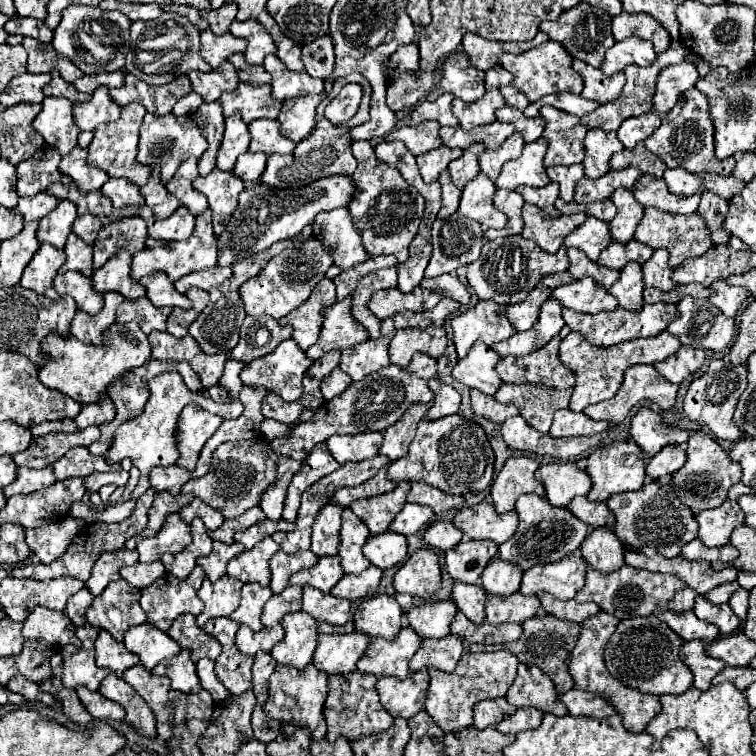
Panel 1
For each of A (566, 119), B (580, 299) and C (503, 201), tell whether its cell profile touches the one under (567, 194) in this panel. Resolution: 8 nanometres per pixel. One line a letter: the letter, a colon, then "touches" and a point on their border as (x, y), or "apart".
A: touches (563, 165)
B: apart
C: apart

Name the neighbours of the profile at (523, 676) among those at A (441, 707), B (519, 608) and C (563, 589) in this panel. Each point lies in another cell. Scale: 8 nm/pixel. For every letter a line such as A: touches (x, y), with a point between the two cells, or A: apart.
A: touches (513, 680)
B: apart
C: apart

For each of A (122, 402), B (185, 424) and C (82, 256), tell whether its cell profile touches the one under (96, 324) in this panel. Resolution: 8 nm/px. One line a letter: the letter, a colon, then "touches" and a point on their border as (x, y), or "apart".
A: apart
B: apart
C: apart

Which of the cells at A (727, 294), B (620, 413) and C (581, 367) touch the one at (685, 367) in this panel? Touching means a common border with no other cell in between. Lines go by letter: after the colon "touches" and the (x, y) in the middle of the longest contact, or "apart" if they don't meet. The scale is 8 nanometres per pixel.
A: apart
B: touches (663, 376)
C: touches (669, 356)

